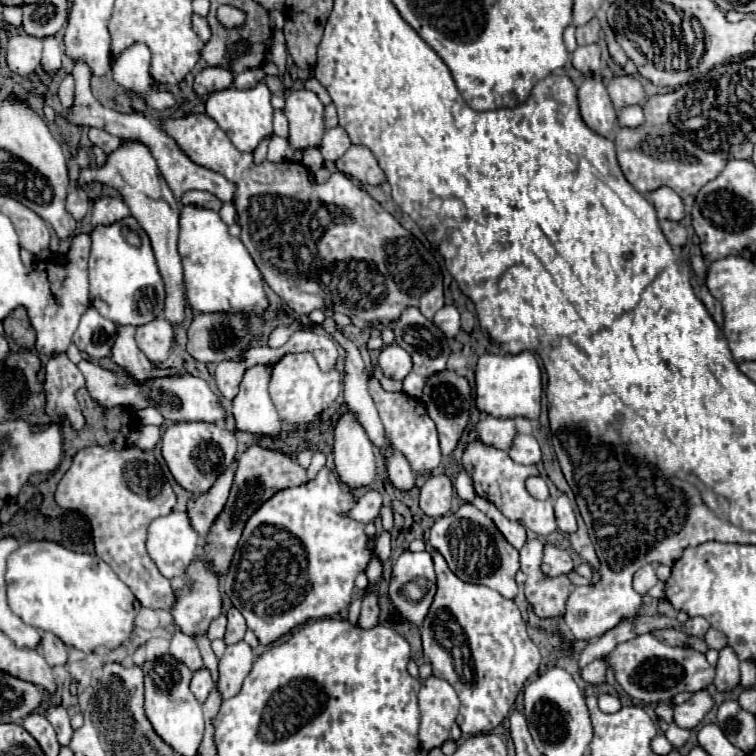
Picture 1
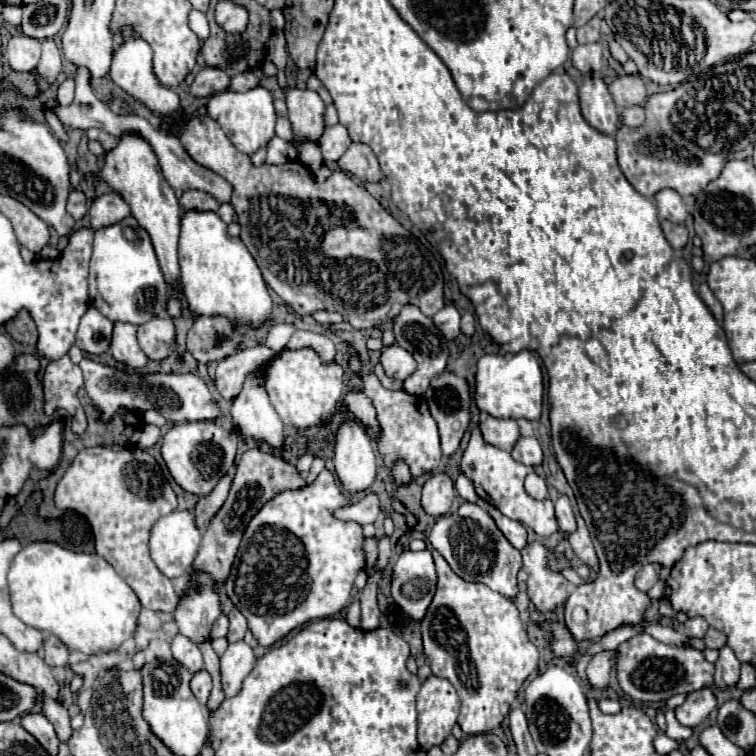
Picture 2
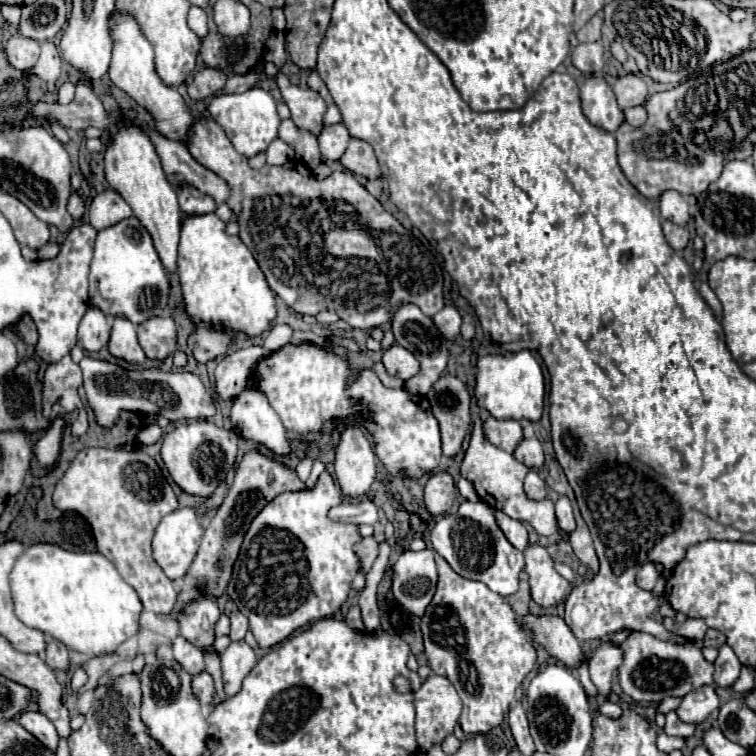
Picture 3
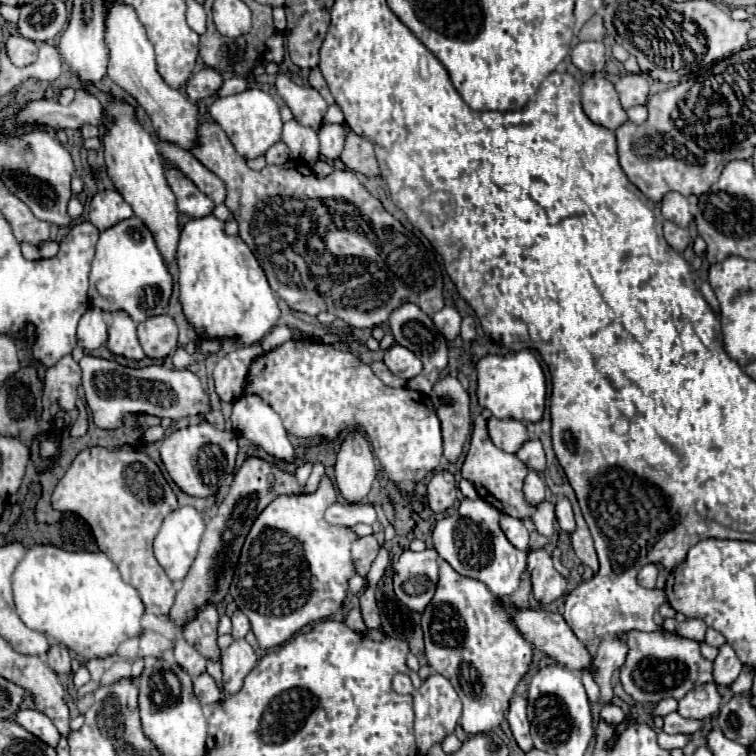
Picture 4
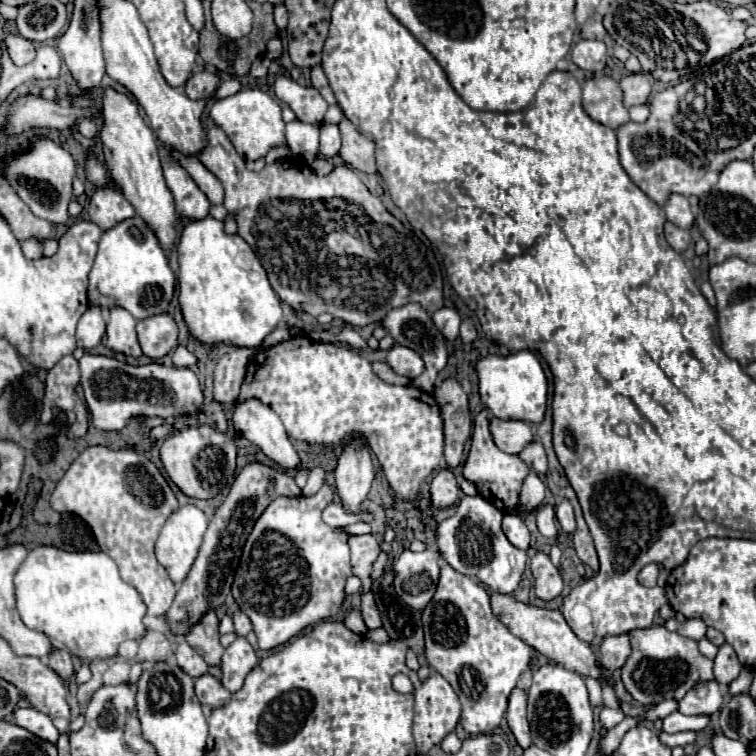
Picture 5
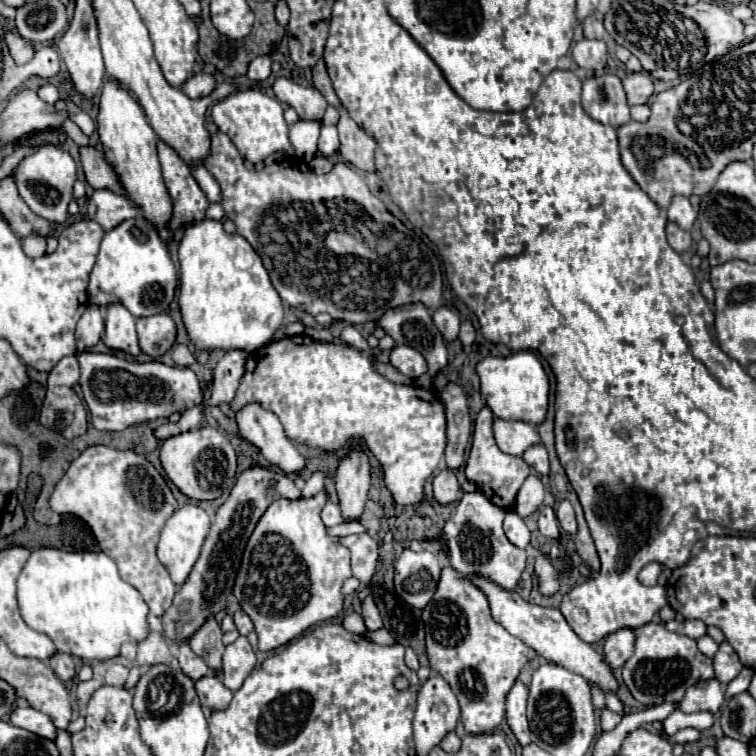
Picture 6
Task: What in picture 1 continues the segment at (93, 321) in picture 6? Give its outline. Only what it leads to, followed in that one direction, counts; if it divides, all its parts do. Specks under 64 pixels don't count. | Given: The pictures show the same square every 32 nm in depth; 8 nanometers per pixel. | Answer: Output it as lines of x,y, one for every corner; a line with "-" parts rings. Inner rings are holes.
90,306
80,318
80,326
74,334
74,344
92,360
100,360
110,356
112,342
116,340
116,330
118,326
112,320
106,320
94,306

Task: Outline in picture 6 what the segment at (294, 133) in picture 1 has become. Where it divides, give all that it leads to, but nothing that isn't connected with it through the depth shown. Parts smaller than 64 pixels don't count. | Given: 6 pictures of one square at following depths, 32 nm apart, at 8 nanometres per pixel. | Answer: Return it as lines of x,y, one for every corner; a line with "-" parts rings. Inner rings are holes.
280,76
276,78
272,90
280,102
286,102
298,112
300,120
322,120
328,104
316,88
304,88

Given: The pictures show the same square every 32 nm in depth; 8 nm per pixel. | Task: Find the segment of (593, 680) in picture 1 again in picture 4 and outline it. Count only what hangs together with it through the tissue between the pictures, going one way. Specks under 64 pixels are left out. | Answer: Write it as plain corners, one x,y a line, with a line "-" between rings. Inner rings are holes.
614,636
602,638
596,656
592,658
592,678
594,682
600,686
600,694
606,696
606,702
612,702
614,692
610,686
610,678
614,674
614,670
618,670
624,664
626,658
626,642
618,640

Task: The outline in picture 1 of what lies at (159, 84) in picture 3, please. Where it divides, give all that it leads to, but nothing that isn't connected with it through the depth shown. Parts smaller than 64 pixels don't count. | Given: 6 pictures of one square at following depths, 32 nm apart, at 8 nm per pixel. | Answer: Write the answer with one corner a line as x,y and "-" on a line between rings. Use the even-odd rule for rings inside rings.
134,44
126,48
116,62
112,62
114,80
124,88
140,94
152,108
174,106
174,96
170,92
160,92
152,84
150,76
150,50
144,44

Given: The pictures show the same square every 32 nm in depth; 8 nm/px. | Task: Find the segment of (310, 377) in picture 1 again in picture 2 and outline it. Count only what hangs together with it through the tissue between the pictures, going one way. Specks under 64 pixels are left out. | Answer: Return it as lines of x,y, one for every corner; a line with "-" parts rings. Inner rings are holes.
284,350
272,362
264,364
264,368
266,368
266,390
268,390
268,396
272,400
272,406
280,414
282,422
288,426
308,428
308,426
320,424
332,412
334,404
338,400
342,400
342,396
346,392
346,370
342,366
338,366
336,362
332,362
328,366
320,364
314,350

